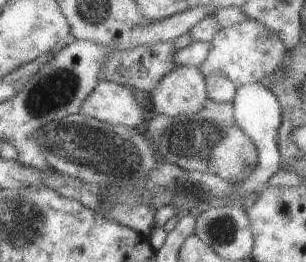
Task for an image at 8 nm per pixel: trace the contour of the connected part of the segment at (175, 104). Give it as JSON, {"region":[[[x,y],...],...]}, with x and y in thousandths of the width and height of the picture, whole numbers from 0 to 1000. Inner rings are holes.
{"region":[[[644,256],[562,260],[503,340],[497,412],[507,435],[582,443],[660,416],[673,382],[667,290]]]}

